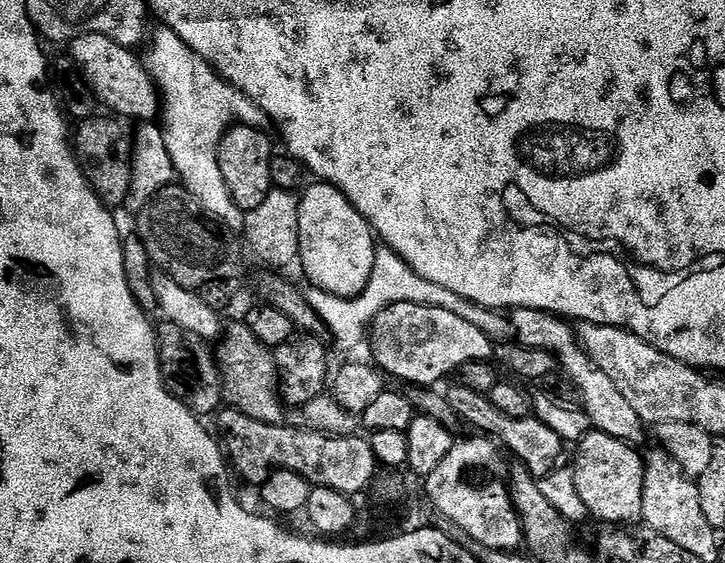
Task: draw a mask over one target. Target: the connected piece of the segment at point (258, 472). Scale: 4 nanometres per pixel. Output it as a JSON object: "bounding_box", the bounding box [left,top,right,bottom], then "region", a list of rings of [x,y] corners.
{"bounding_box":[216,408,367,488],"region":[[[233,408],[221,409],[216,418],[216,432],[233,471],[237,471],[254,488],[268,480],[271,470],[280,469],[296,472],[313,487],[328,488],[328,472],[324,472],[324,468],[328,468],[328,464],[332,464],[332,468],[348,468],[348,460],[340,460],[348,448],[340,448],[340,444],[362,444],[367,440],[356,434],[334,437],[281,424],[266,424]]]}

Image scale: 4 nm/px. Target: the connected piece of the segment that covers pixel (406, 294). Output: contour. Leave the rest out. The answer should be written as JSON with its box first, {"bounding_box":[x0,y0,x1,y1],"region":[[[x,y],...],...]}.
{"bounding_box":[304,246,516,346],"region":[[[387,246],[377,249],[374,266],[371,268],[371,278],[361,295],[351,298],[336,296],[321,288],[313,287],[309,287],[304,295],[307,304],[314,309],[331,308],[334,311],[335,332],[344,338],[350,338],[354,344],[359,341],[361,343],[365,339],[369,324],[376,314],[384,307],[394,303],[414,303],[447,310],[478,327],[496,346],[516,340],[516,337],[512,335],[510,317],[495,309],[484,308],[480,304],[472,303],[468,299],[462,298],[461,295],[454,294],[453,291],[446,290],[445,287],[422,278],[395,251]]]}

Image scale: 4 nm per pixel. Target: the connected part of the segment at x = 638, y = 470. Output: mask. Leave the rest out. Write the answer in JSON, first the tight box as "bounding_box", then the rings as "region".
{"bounding_box":[574,430,644,526],"region":[[[588,430],[575,445],[576,464],[574,464],[574,483],[578,495],[585,503],[589,517],[594,521],[601,520],[604,526],[628,526],[635,520],[639,521],[644,515],[642,510],[642,490],[644,489],[644,465],[643,455],[636,453],[637,449],[625,440],[610,438],[610,434],[602,434],[595,430]]]}

